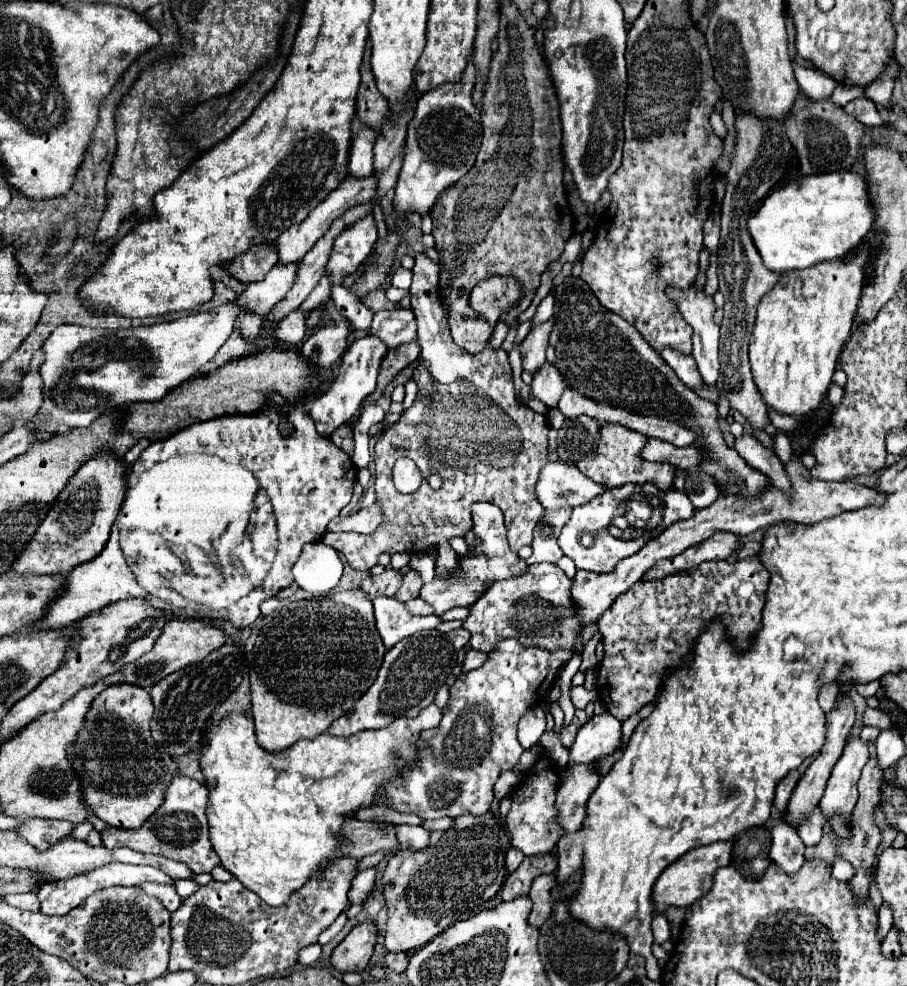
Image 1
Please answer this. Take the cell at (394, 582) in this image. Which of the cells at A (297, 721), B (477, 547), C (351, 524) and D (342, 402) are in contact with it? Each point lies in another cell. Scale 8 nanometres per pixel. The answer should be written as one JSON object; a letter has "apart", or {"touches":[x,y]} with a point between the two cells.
{"A":{"touches":[366,593]},"B":"apart","C":"apart","D":"apart"}

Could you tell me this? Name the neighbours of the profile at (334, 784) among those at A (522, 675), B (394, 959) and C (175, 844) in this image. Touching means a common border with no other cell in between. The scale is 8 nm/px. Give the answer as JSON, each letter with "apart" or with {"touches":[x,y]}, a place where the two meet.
{"A":{"touches":[414,759]},"B":"apart","C":{"touches":[207,824]}}

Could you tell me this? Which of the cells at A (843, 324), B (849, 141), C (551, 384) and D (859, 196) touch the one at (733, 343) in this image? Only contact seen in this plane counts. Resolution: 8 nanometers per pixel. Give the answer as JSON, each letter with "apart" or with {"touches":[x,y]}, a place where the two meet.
{"A":{"touches":[749,340]},"B":{"touches":[786,136]},"C":"apart","D":{"touches":[753,242]}}

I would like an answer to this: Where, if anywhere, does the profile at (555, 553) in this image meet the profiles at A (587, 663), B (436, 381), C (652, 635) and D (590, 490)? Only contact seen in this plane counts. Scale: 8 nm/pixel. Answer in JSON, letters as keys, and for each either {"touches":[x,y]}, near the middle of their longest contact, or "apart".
{"A":"apart","B":{"touches":[535,526]},"C":"apart","D":{"touches":[557,508]}}

